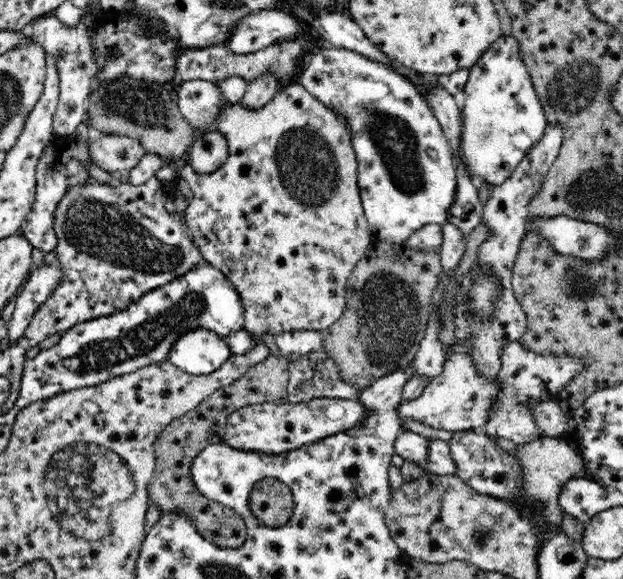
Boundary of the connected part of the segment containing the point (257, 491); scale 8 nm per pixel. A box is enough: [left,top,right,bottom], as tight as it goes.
[248,477,293,526]

